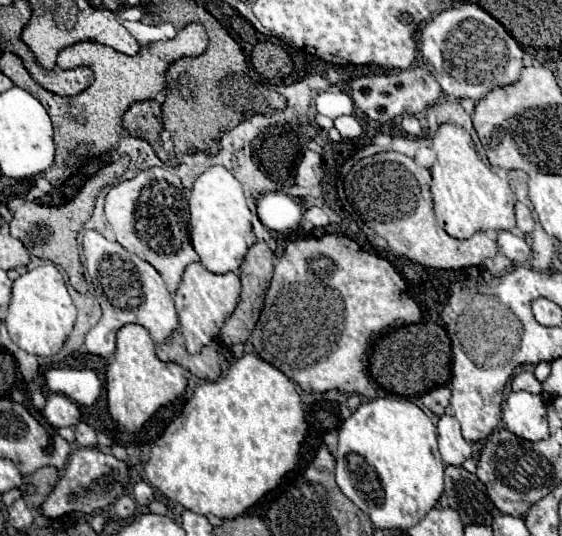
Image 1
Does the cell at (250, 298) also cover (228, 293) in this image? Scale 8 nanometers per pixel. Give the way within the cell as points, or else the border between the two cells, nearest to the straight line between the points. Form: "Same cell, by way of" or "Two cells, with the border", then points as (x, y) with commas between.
Two cells, with the border (220, 332), (224, 322), (226, 322), (238, 305), (241, 294), (241, 280), (239, 276)

